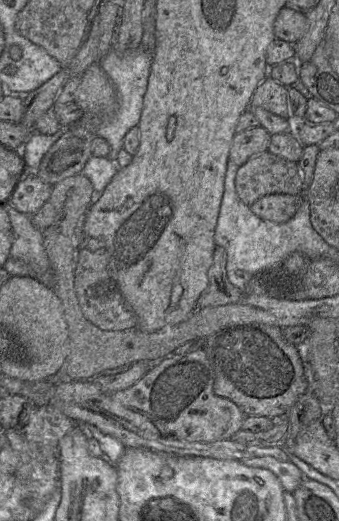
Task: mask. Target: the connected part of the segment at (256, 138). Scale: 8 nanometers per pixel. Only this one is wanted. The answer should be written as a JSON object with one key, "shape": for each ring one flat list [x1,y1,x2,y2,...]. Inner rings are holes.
{"shape":[[260,125,235,133,229,159,237,166,243,165,252,157,268,150,270,136,271,134]]}

